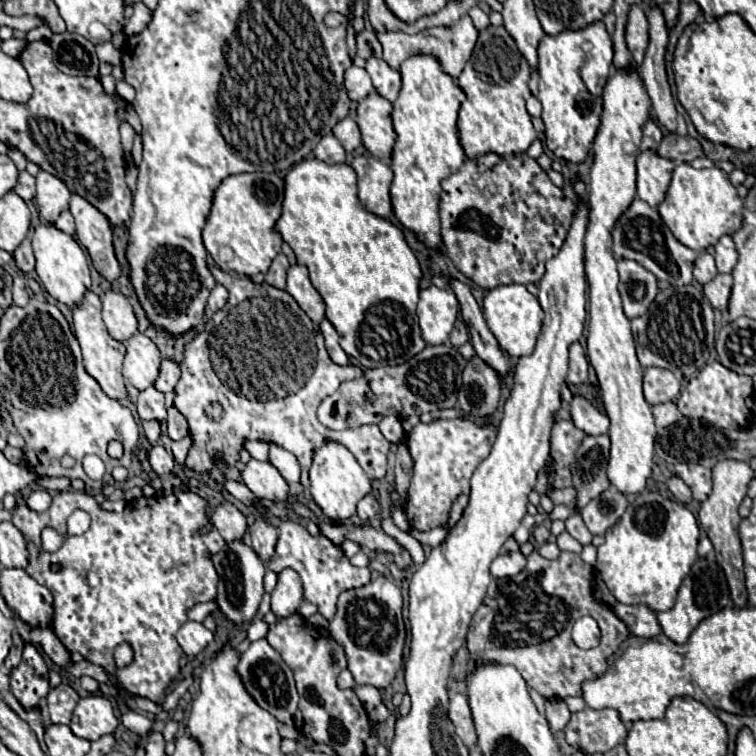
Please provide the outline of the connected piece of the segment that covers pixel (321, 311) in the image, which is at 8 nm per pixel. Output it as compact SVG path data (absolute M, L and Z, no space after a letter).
M293 264L287 270L287 292L297 300L297 304L305 310L305 314L313 322L321 322L325 318L325 304L321 294L313 288L309 270L303 264Z

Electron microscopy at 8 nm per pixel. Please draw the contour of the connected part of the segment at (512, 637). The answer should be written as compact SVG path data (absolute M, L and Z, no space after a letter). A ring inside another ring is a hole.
M533 550L527 556L527 566L517 578L509 580L493 580L483 604L473 614L467 644L471 650L471 656L475 662L497 662L497 664L511 664L519 670L519 674L525 678L527 686L535 688L541 696L547 700L551 698L567 698L567 696L581 696L581 682L591 680L593 676L601 676L605 672L607 656L611 656L623 640L629 638L629 626L615 614L613 608L607 604L601 604L595 600L593 590L593 566L581 560L579 554L561 552L559 558L547 560L539 556L537 550ZM579 616L593 616L601 628L601 642L597 648L583 650L577 648L571 638L571 628Z

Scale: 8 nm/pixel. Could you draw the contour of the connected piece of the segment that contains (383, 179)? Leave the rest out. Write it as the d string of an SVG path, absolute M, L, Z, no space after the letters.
M355 156L351 166L359 176L361 204L369 212L387 218L391 214L391 196L389 196L389 186L393 180L391 168L381 160L377 160L375 156Z

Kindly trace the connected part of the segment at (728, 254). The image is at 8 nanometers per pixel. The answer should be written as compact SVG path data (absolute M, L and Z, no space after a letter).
M721 236L719 242L713 246L713 256L717 262L717 270L719 272L731 272L733 266L737 264L737 252L735 252L735 244L731 240L731 236Z

